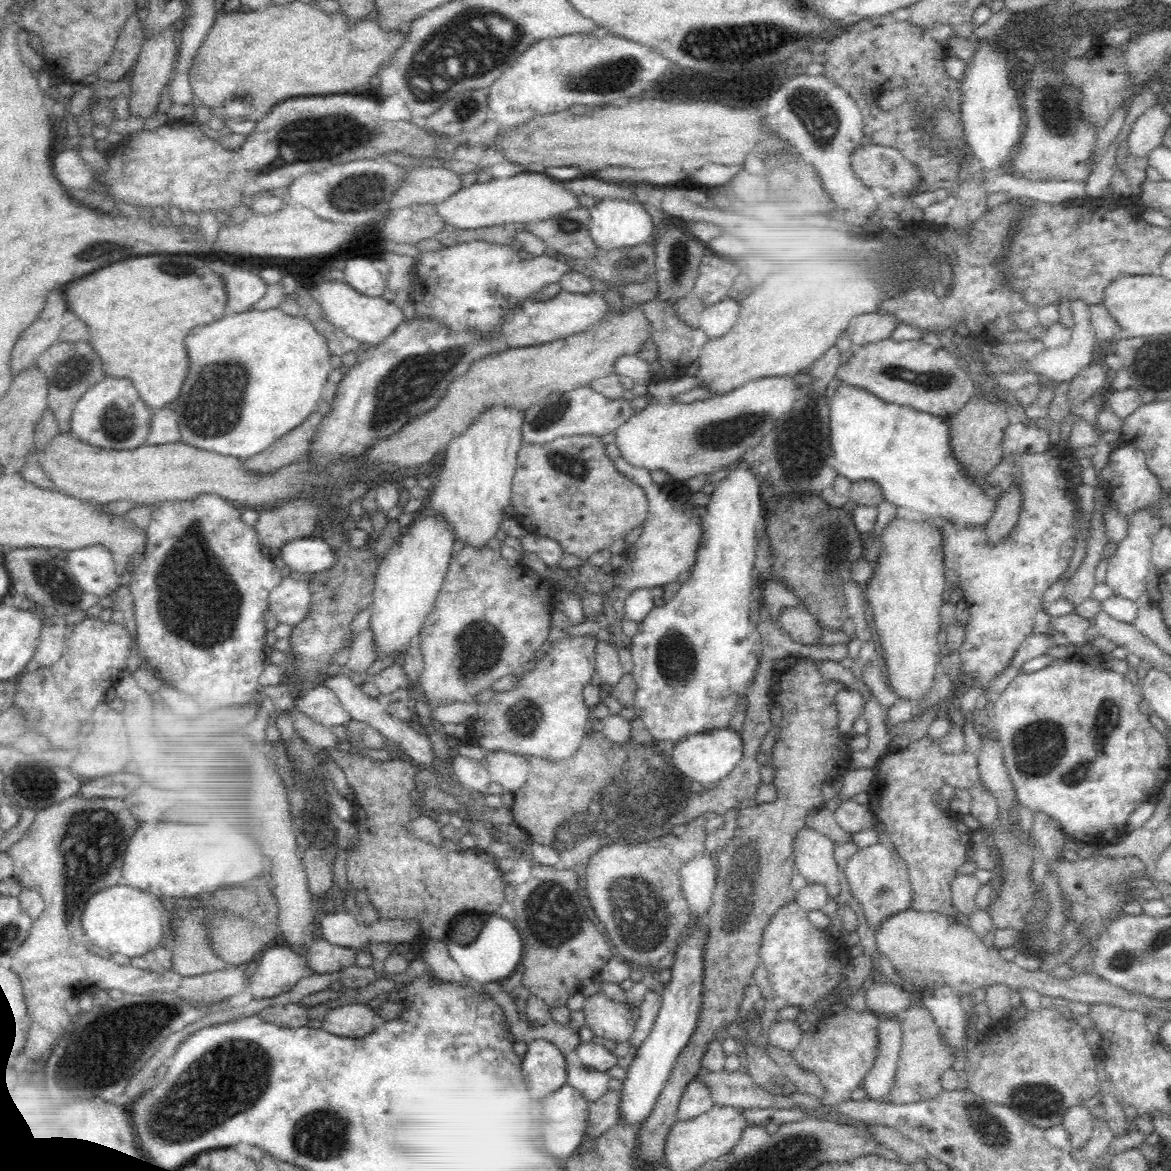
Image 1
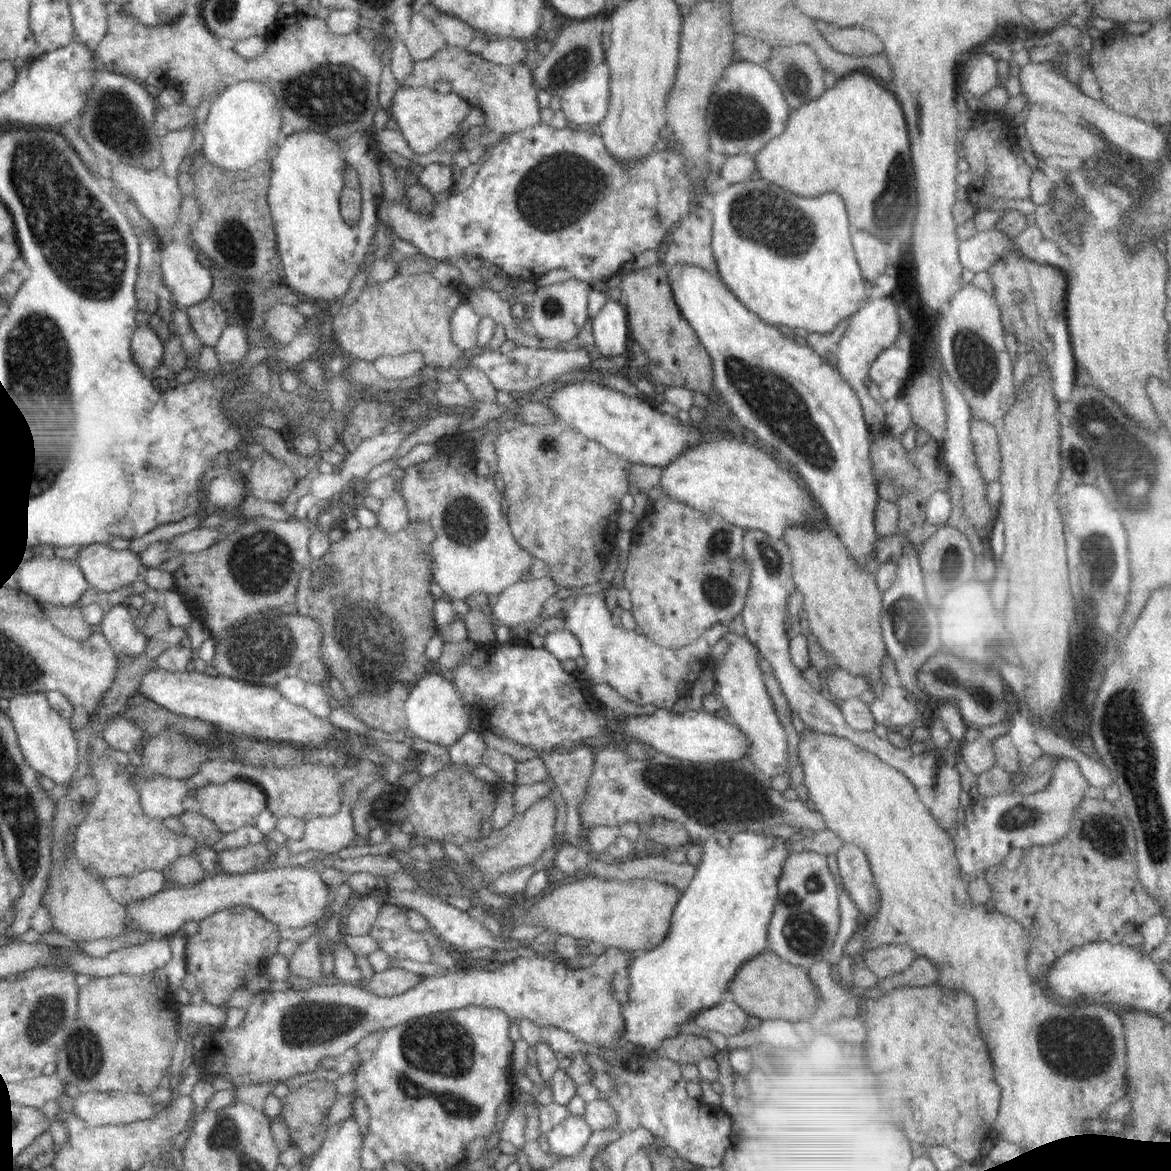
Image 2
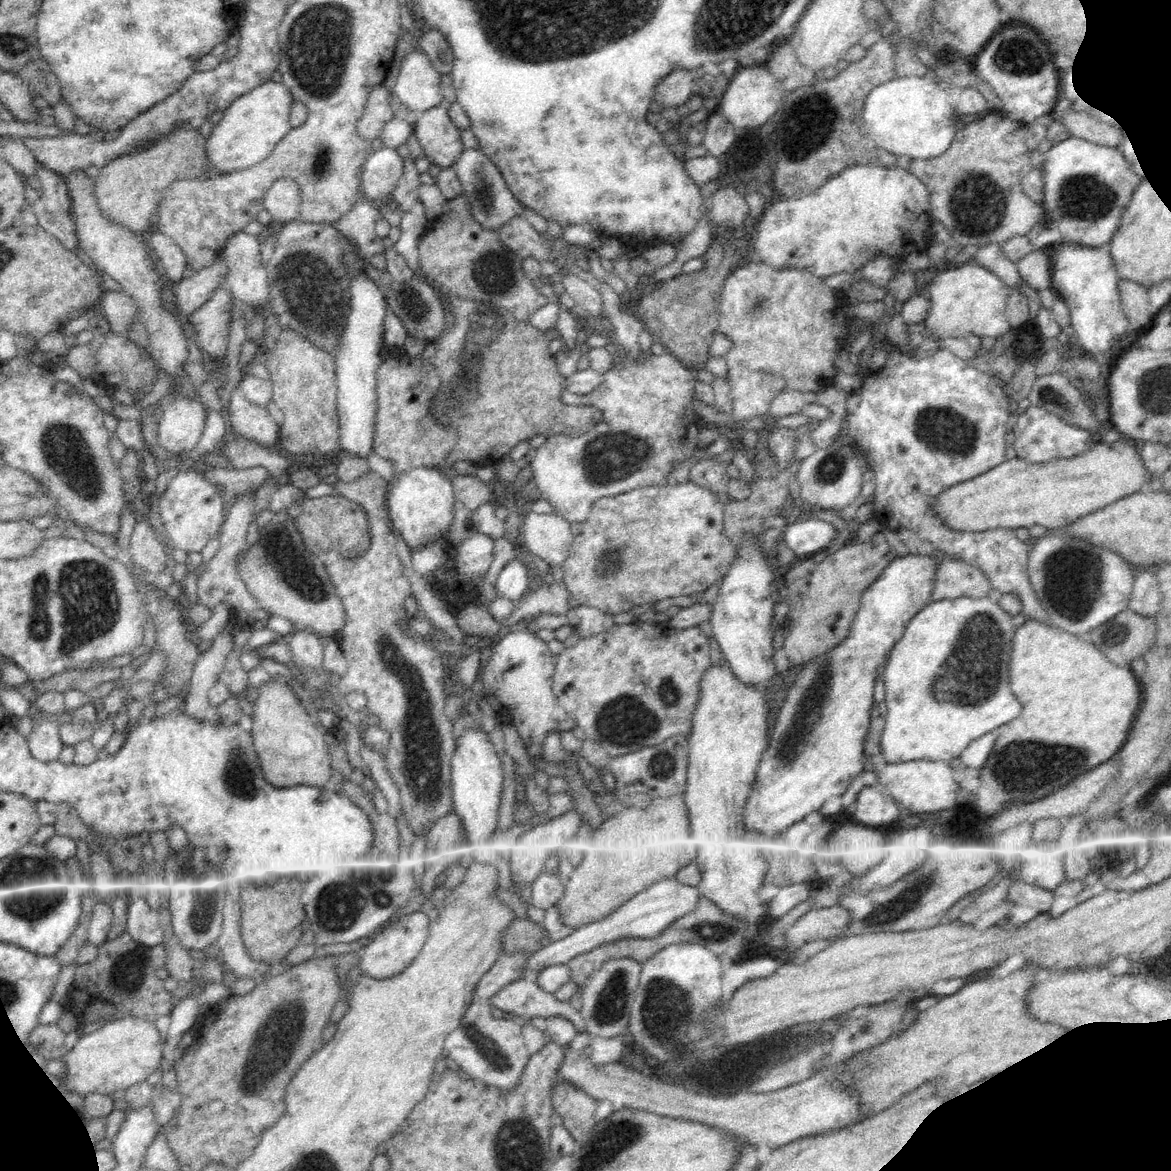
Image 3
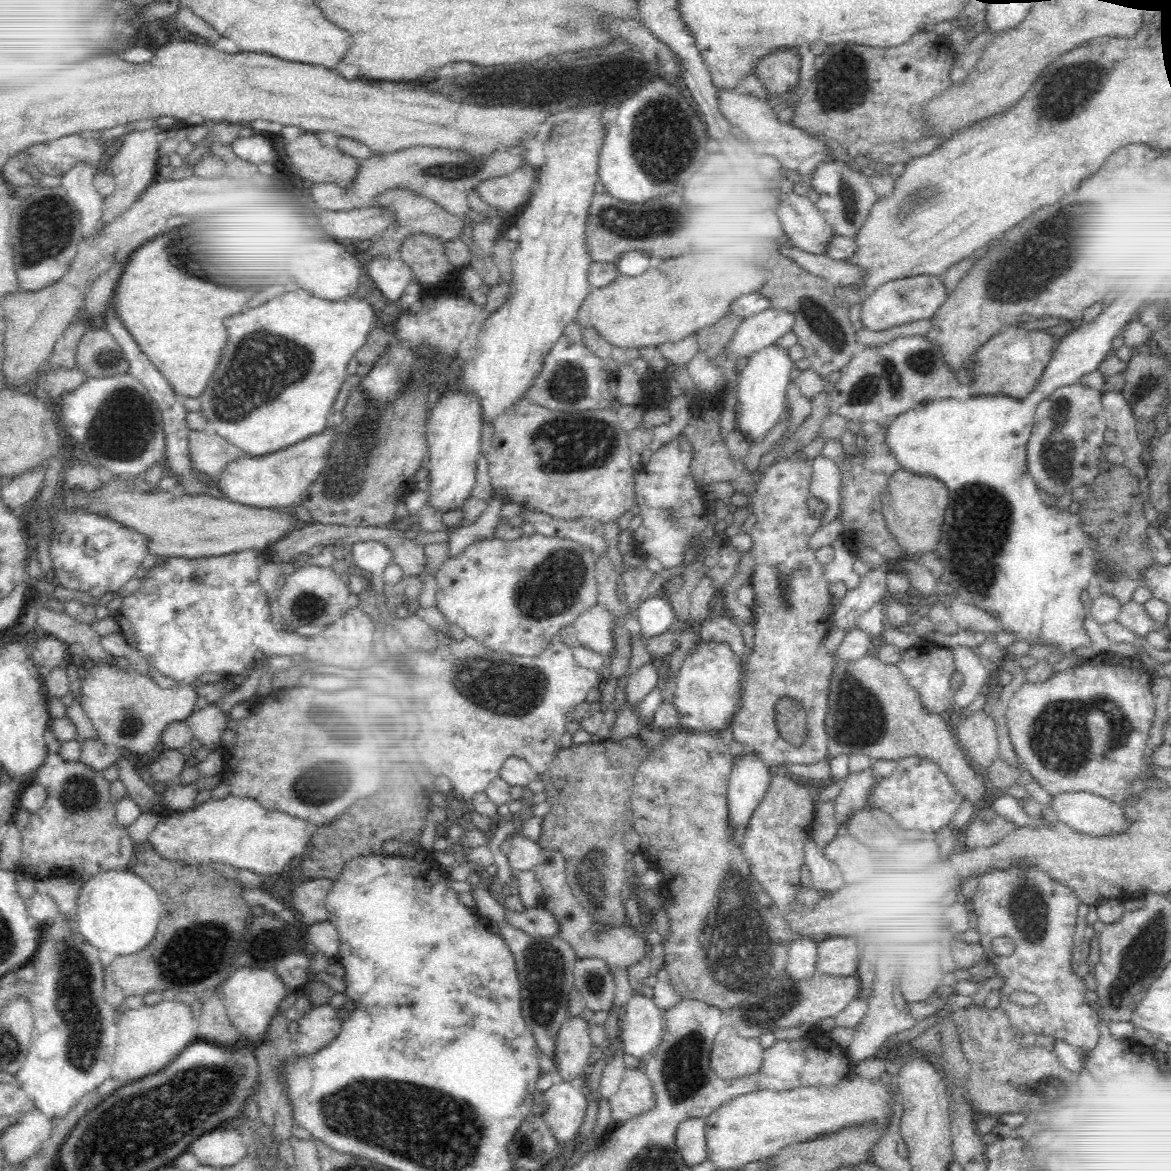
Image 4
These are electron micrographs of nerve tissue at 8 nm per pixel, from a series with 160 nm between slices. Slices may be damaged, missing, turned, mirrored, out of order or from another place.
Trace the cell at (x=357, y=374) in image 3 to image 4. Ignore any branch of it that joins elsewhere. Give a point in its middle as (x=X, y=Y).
(x=750, y=778)

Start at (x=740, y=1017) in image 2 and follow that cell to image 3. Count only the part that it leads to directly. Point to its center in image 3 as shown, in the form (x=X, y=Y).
(x=233, y=957)

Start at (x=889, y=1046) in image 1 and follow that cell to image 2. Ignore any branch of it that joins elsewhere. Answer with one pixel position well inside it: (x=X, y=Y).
(x=147, y=882)

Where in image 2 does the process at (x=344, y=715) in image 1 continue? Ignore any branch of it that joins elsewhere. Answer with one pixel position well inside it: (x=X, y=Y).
(x=464, y=322)

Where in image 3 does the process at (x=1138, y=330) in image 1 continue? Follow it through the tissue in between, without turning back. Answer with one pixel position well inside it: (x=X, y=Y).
(x=120, y=1054)

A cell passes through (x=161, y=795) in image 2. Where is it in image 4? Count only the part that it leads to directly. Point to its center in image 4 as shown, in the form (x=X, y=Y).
(x=802, y=958)

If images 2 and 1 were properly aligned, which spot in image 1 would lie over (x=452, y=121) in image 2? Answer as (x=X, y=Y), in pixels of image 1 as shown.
(x=118, y=707)

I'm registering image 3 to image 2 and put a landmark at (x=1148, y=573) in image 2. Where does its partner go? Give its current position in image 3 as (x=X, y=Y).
(x=781, y=1115)

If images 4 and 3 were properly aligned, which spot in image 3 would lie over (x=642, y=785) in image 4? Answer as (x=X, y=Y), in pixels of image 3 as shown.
(x=459, y=417)

